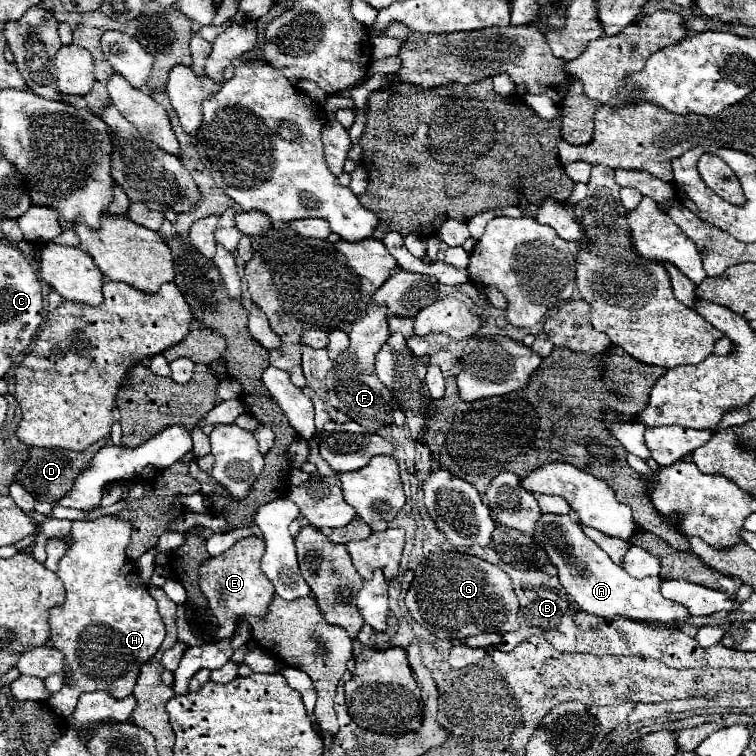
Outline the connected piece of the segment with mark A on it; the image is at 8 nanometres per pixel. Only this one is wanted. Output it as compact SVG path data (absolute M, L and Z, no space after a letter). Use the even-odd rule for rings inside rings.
M542 514L538 518L534 538L542 544L550 562L558 568L560 584L582 610L604 618L622 616L640 622L670 622L690 618L688 610L682 604L670 602L660 594L660 578L632 578L622 566L614 564L610 556L596 542L592 542L582 532L580 524L574 522L570 516Z

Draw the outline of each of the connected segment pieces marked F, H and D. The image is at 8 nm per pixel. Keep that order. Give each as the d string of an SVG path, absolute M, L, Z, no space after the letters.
M368 302L366 312L352 322L350 330L350 346L338 356L330 372L326 374L328 384L328 402L348 414L354 422L364 426L368 432L376 432L388 424L392 424L392 394L382 386L376 376L374 356L386 342L390 330L386 324L386 306Z
M100 516L94 522L76 520L72 522L72 538L74 544L68 548L66 556L60 560L58 576L66 588L66 600L62 606L50 610L50 626L52 626L52 646L64 654L64 686L60 692L52 694L48 706L62 718L68 718L74 708L74 700L78 700L84 692L102 690L108 692L112 698L122 700L132 694L132 688L138 678L140 664L148 662L158 646L162 644L166 629L154 598L148 590L138 584L136 566L126 558L126 546L130 544L132 526L116 516Z
M102 438L96 444L92 444L88 450L84 452L72 452L72 450L62 450L62 448L30 448L30 458L26 462L26 476L24 476L24 468L16 474L16 480L36 498L42 502L50 502L56 504L60 498L64 498L72 484L74 478L78 476L78 472L86 470L86 466L90 466L90 460L94 458L94 454L106 446L110 442L110 438Z

